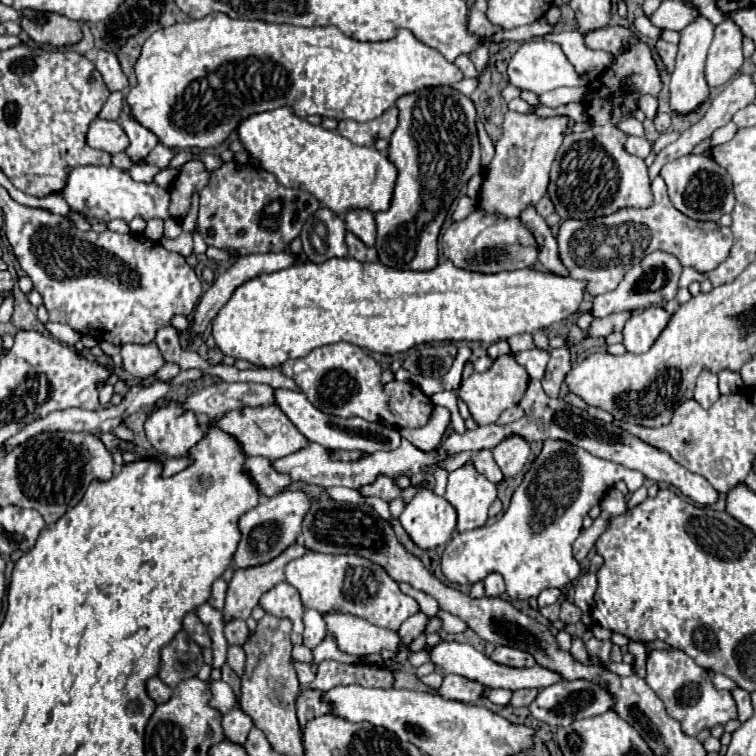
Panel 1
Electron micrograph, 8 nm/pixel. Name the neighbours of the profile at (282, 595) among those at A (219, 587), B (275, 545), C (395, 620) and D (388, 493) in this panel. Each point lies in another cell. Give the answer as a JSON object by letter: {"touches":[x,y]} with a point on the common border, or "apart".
{"A":"apart","B":"apart","C":{"touches":[297,592]},"D":"apart"}

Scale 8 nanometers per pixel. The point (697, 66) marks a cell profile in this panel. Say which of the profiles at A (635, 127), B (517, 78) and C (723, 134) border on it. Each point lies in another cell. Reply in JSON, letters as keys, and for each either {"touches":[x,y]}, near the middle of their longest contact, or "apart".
{"A":"apart","B":"apart","C":"apart"}

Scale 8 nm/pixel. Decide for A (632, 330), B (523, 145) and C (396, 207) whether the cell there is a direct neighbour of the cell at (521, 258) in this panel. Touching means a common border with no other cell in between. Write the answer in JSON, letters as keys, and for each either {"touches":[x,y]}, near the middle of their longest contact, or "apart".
{"A":"apart","B":{"touches":[498,213]},"C":{"touches":[439,248]}}

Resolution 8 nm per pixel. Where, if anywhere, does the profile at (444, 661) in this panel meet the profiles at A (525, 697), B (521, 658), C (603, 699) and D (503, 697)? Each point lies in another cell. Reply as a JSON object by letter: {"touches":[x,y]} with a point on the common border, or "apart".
{"A":{"touches":[526,688]},"B":{"touches":[510,666]},"C":{"touches":[551,684]},"D":{"touches":[502,688]}}

